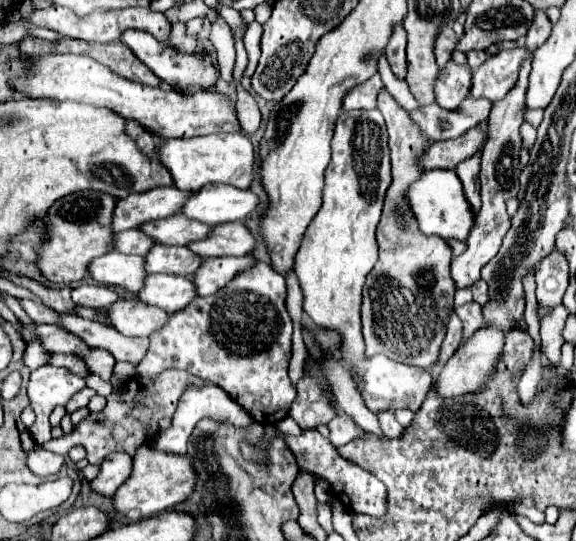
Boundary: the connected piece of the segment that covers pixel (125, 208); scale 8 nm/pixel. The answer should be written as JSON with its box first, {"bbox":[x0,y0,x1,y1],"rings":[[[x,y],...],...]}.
{"bbox":[112,186,190,232],"rings":[[[174,186],[170,188],[154,188],[140,194],[130,194],[126,198],[116,200],[112,230],[122,232],[128,228],[138,228],[144,222],[166,218],[178,214],[186,202],[190,192],[182,192]]]}

